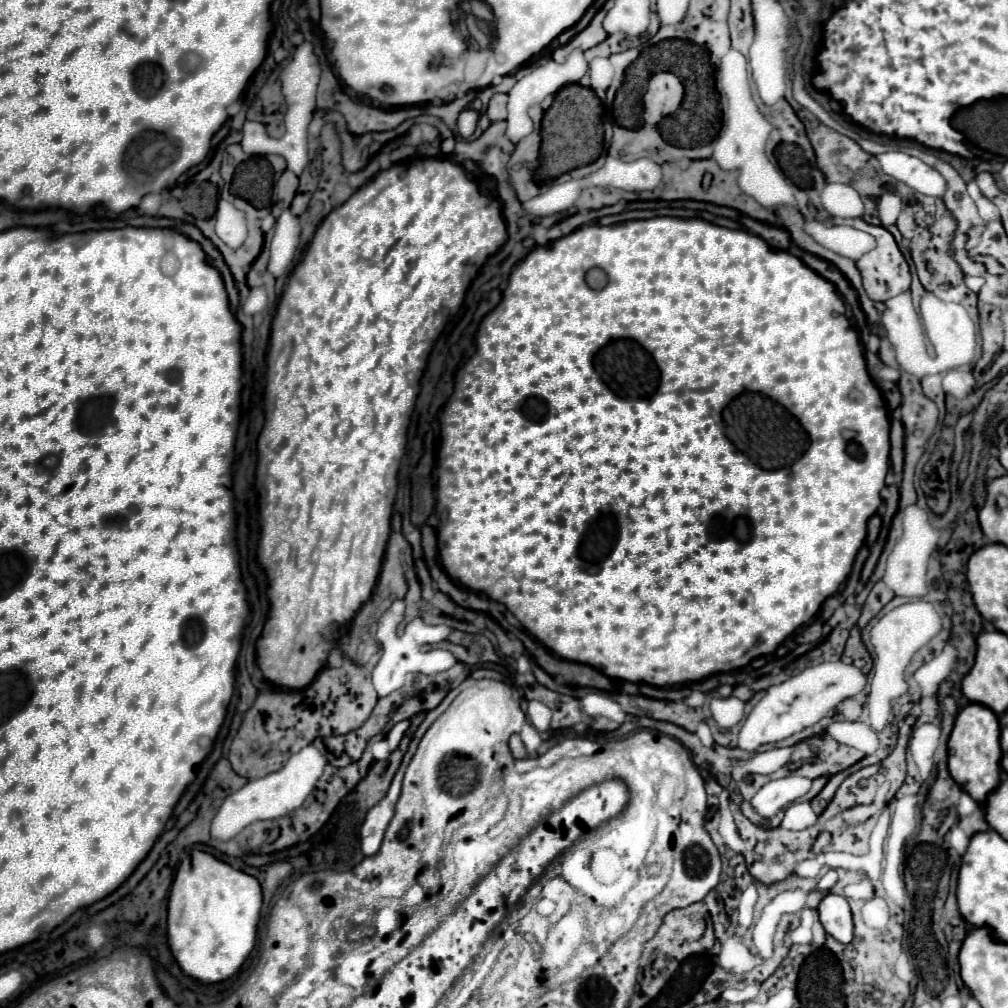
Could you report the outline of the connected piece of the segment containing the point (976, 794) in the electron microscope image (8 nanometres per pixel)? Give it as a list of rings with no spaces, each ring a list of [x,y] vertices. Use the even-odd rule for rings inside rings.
[[[968,704],[964,706],[954,722],[954,730],[948,742],[948,768],[952,778],[968,792],[976,802],[984,802],[986,796],[998,786],[1000,782],[1000,728],[998,716],[982,706],[982,704]]]

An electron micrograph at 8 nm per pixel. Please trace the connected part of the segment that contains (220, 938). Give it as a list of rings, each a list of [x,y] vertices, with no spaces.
[[[194,850],[178,866],[168,898],[168,946],[182,972],[202,984],[234,976],[254,948],[260,908],[262,890],[254,876]]]

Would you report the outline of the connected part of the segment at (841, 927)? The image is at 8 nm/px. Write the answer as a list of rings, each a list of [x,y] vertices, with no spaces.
[[[828,894],[820,906],[820,922],[824,930],[838,942],[848,944],[852,940],[852,914],[848,900],[838,894]]]

